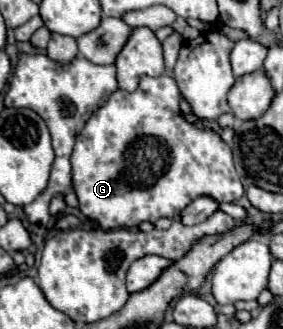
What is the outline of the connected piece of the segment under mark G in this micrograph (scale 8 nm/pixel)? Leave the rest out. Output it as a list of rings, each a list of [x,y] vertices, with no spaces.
[[[167,73],[161,77],[141,77],[133,93],[117,89],[107,103],[97,109],[77,135],[71,155],[73,189],[79,199],[79,211],[95,221],[103,231],[137,227],[143,221],[177,217],[195,197],[215,197],[215,201],[233,203],[243,195],[239,175],[233,167],[229,145],[215,131],[201,131],[185,121],[179,109],[179,89]]]

